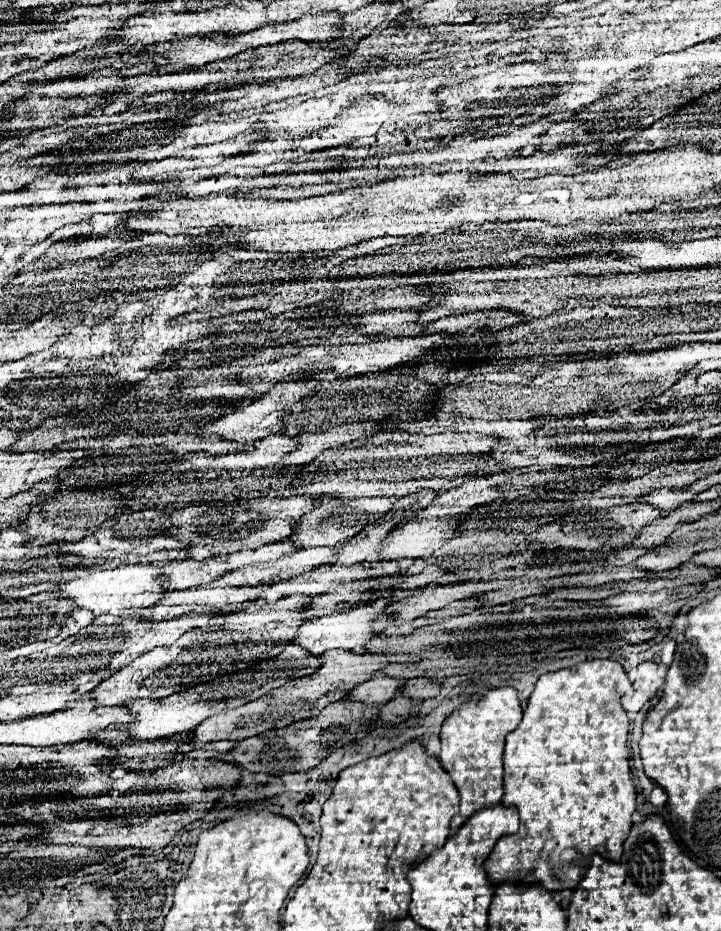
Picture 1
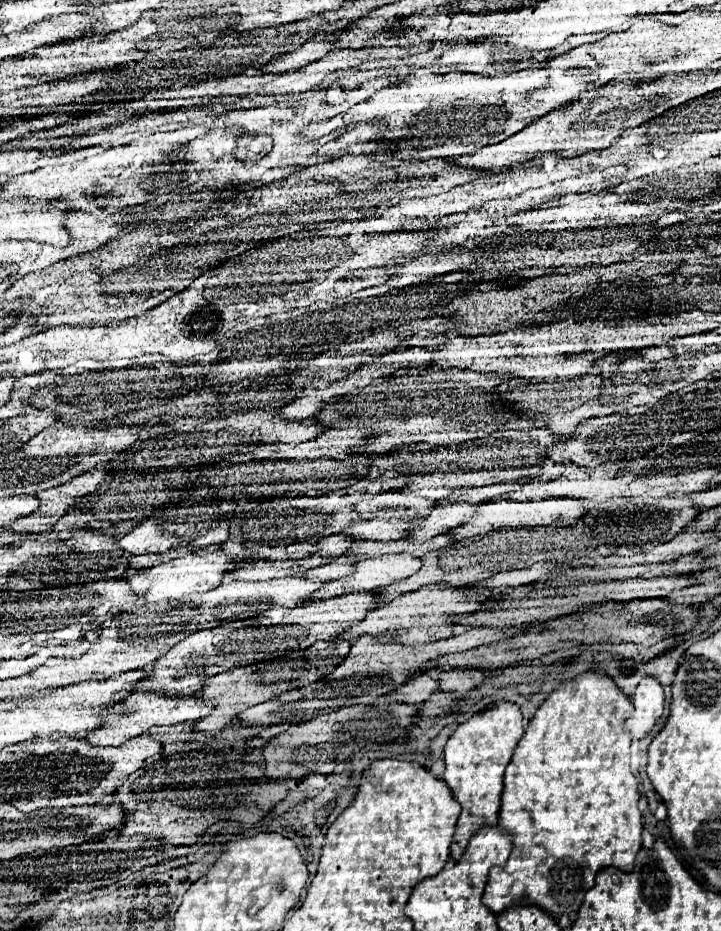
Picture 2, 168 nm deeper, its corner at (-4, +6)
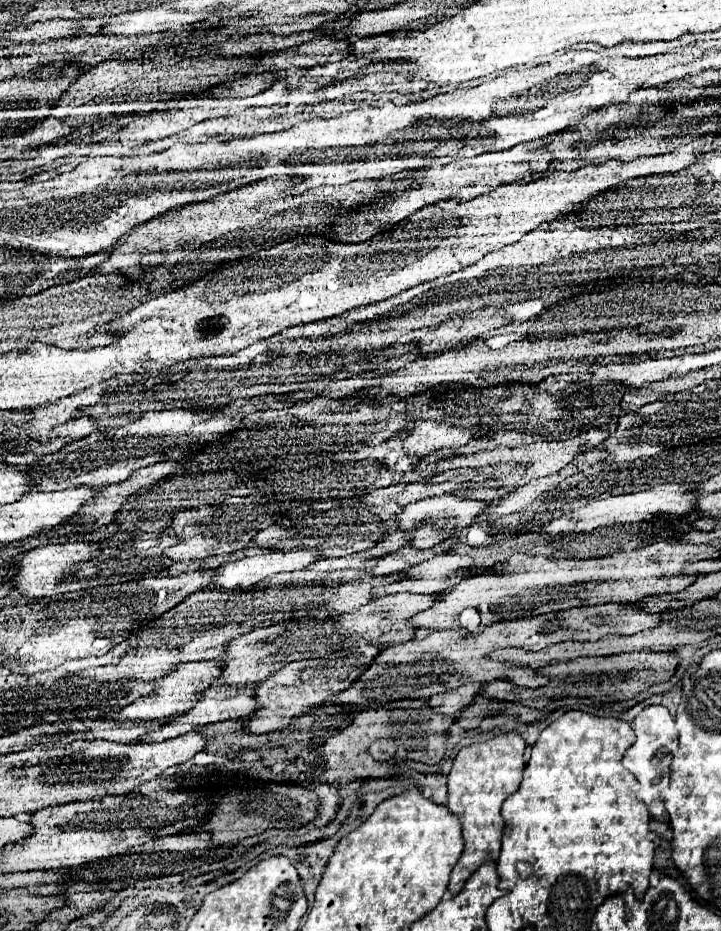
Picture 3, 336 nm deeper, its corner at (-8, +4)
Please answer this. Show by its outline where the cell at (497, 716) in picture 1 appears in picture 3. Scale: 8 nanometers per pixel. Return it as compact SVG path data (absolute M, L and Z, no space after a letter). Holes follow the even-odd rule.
M502 732L486 742L476 742L462 748L452 764L448 774L448 808L460 818L462 836L464 836L464 852L456 862L450 876L450 892L456 894L464 880L484 862L498 860L500 854L500 838L504 830L504 820L500 816L502 802L516 790L520 784L520 776L524 770L524 750L526 742L520 732Z

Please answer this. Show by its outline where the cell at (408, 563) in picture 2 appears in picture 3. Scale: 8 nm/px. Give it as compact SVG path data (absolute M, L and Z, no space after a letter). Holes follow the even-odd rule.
M442 554L430 560L424 560L416 566L410 566L402 580L384 584L382 594L396 594L396 592L418 592L418 594L434 594L446 592L454 588L460 578L470 576L470 568L474 566L470 556L454 556Z

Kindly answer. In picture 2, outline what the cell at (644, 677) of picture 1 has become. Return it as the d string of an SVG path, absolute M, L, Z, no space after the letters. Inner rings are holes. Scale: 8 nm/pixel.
M652 676L644 678L632 696L632 704L634 704L634 728L630 734L636 740L642 740L646 734L652 732L652 728L660 722L664 714L662 686Z

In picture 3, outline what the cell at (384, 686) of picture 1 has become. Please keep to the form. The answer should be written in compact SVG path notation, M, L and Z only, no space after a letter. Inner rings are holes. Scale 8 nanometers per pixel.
M464 684L462 688L450 690L446 694L434 694L426 702L430 704L430 708L434 712L456 716L460 710L464 710L464 706L468 706L474 700L474 696L478 694L478 690L480 690L478 684Z

